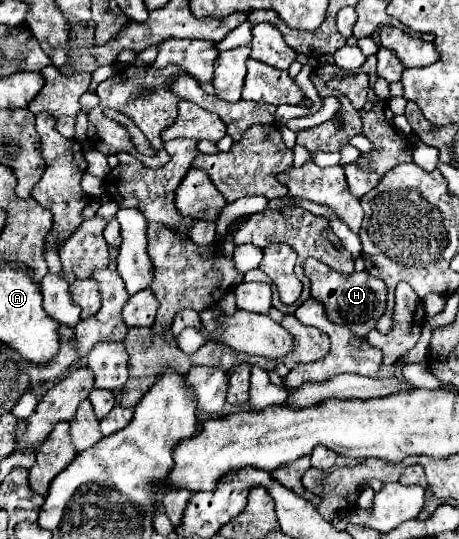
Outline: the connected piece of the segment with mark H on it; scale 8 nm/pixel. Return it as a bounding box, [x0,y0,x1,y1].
[304,259,386,337]

